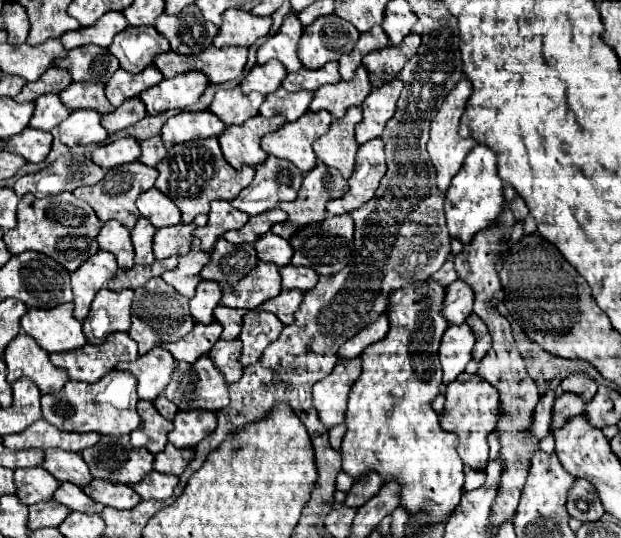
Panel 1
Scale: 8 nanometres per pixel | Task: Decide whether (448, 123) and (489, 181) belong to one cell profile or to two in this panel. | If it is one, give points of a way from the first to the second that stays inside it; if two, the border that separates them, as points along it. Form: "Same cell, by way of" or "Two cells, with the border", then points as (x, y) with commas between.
Two cells, with the border (445, 193), (451, 186), (453, 177), (462, 169), (466, 156), (478, 144)

